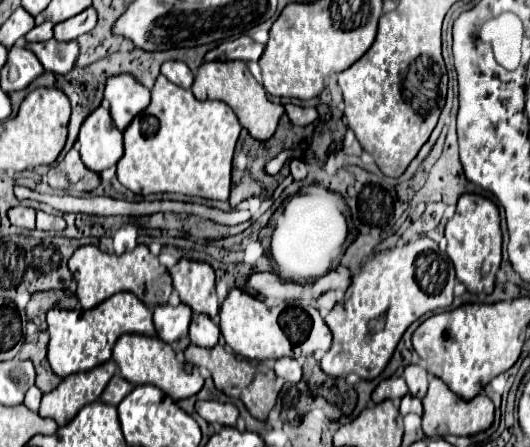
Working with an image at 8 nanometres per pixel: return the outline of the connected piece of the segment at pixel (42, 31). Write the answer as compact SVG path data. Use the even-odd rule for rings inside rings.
M43 22L39 26L35 26L31 32L27 32L27 36L23 36L27 42L45 42L53 38L53 24L51 22Z

